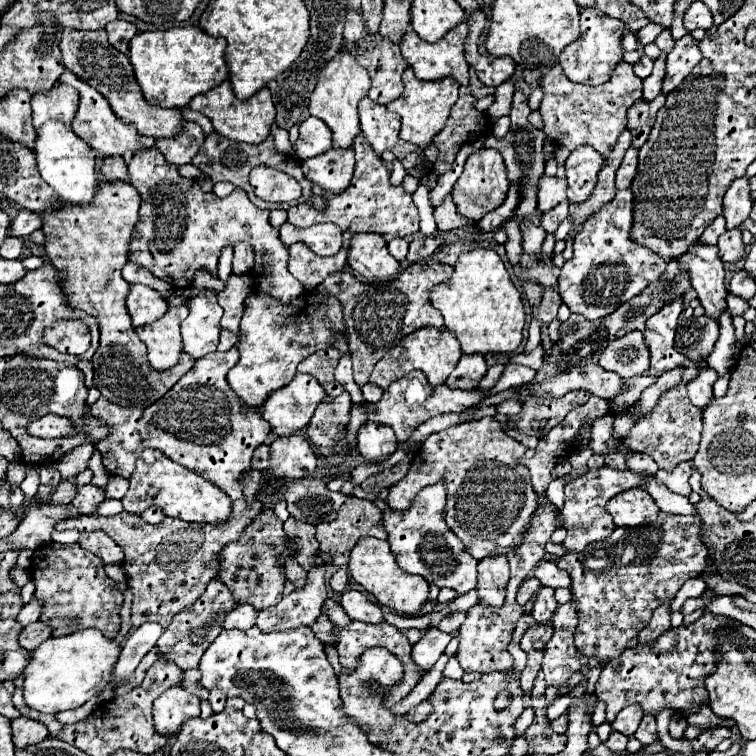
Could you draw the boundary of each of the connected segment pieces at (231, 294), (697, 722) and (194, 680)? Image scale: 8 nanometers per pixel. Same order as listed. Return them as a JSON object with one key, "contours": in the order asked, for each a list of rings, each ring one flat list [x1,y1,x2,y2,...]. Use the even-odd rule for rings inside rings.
{"contours":[[[232,274,230,280,226,282,226,288,222,292,218,292,218,304,224,310,220,326,224,330,238,334,238,324,240,324,240,318,244,312,242,302,250,292,252,292,252,276,250,274,244,274,244,276]],[[700,704,700,708,696,712,686,714,686,720,692,726,714,726,714,724,718,724,720,718,712,712,712,708,708,704]],[[198,670,184,672,184,688,190,694,196,694,200,700,206,700,208,698,208,692,204,688,200,688,200,672]]]}

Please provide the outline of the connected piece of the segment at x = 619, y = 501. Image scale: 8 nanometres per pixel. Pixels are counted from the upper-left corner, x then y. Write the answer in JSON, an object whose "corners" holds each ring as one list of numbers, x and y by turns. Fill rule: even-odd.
{"corners":[[632,488,622,494,616,494,612,500,608,500,606,510,612,514,616,526,642,526,642,524,652,524,658,518,658,506,654,498,642,490,642,488]]}

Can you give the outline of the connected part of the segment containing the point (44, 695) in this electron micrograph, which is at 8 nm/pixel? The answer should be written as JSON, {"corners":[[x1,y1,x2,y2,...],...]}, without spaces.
{"corners":[[86,628,72,632,68,636,58,636,58,638,48,638,44,644,40,644,34,650,34,656,30,664,24,670,24,700,32,710,38,712,48,712,48,714,58,714,62,710,74,710,82,706,86,700,92,696,98,696,104,686,110,682,110,674,120,658,120,644,116,644,112,638,106,638,100,630,96,628]]}

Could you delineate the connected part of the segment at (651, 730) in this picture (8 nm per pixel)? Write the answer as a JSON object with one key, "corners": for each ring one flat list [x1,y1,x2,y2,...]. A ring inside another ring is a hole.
{"corners":[[644,716,642,718,642,722,640,722,640,728,636,730,636,734,634,734,634,738,636,740,640,740,642,744,650,744,652,740,656,740,658,738,658,734,656,734,656,722,654,722,654,716]]}

